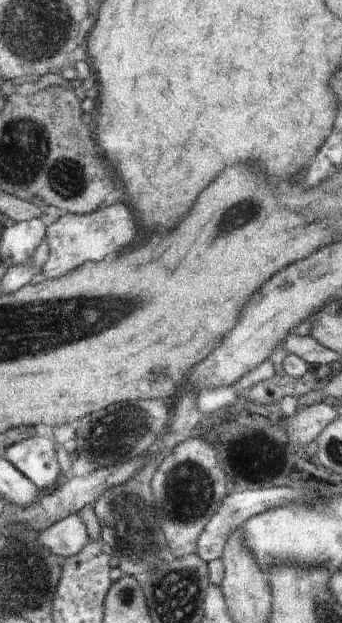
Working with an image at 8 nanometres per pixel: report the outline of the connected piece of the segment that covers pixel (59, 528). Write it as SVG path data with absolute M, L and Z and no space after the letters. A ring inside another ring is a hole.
M78 514L52 521L48 528L41 530L38 534L38 544L42 548L46 548L46 550L52 551L52 554L57 554L64 559L80 554L84 545L89 541L90 538L86 533L86 526Z

